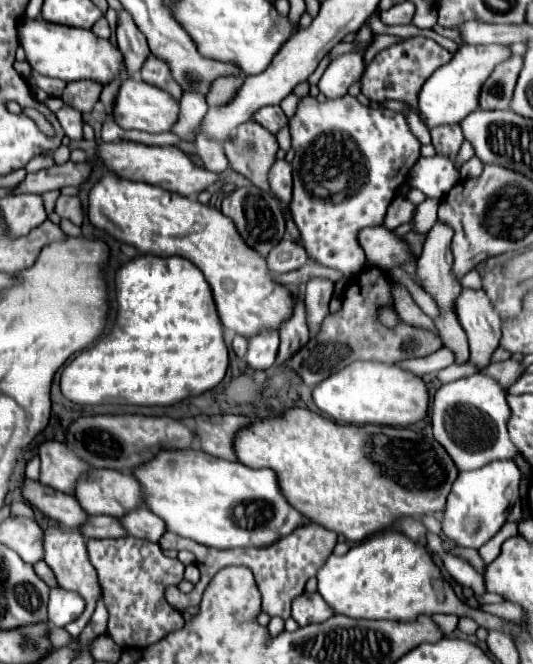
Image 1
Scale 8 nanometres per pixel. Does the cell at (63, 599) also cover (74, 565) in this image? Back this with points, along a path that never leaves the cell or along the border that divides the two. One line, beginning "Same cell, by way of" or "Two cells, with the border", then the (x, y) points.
Two cells, with the border (57, 584), (81, 594), (86, 600), (86, 608), (82, 615), (64, 628)

